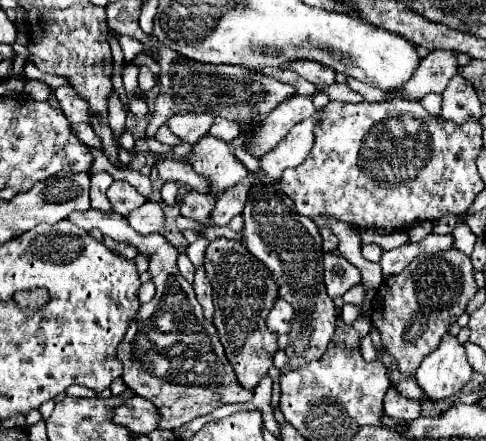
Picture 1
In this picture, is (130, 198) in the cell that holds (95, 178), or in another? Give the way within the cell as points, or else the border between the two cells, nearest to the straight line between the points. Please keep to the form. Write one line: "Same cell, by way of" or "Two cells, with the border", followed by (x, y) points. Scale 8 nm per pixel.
Two cells, with the border (111, 212), (111, 205), (109, 199), (107, 198), (106, 191), (108, 190), (108, 187), (110, 187), (110, 185), (112, 185), (112, 183), (115, 181)

